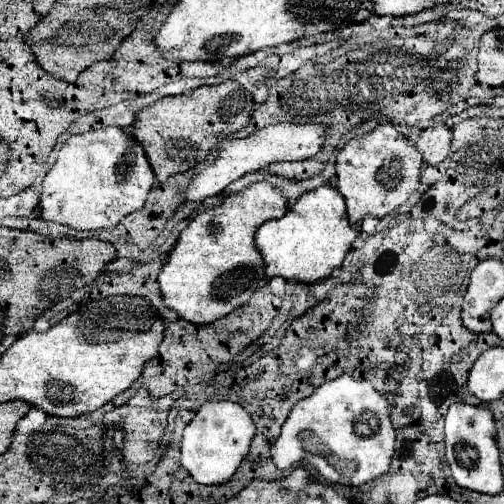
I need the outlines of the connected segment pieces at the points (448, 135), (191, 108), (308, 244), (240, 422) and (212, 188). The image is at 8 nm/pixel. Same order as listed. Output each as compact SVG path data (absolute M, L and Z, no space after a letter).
M438 122L422 130L416 148L424 154L424 162L434 166L434 164L440 164L448 156L450 142L452 142L452 130L446 124Z
M226 80L216 86L200 86L178 96L160 98L152 106L136 112L128 134L146 150L156 180L166 182L168 176L186 172L206 160L226 136L242 130L250 122L252 108L252 96L240 90L236 80Z
M322 184L316 190L302 194L282 218L264 222L256 232L256 246L264 256L268 280L282 276L286 280L294 278L310 284L328 278L342 266L342 260L358 234L360 226L348 222L342 194L334 186Z
M206 402L184 428L184 436L180 442L180 464L198 484L226 484L240 462L246 458L252 438L254 422L242 406L234 402Z
M272 124L266 126L262 130L256 130L254 134L250 134L244 140L230 140L222 146L218 158L200 168L200 172L192 178L192 182L186 186L186 190L182 190L182 206L186 206L188 202L202 202L210 196L216 196L220 192L224 192L224 188L238 180L240 176L248 174L248 172L256 172L272 162L296 162L296 160L306 160L310 156L314 156L326 136L326 128L322 124Z

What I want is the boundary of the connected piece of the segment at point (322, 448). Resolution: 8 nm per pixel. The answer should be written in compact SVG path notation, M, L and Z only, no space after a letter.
M340 376L336 380L328 380L322 386L318 386L312 396L300 400L292 408L288 420L282 426L282 434L278 442L272 444L274 464L280 470L284 470L296 462L306 462L306 466L320 470L320 474L332 484L360 486L372 478L386 474L390 468L390 460L396 450L396 436L388 414L390 412L388 412L386 396L376 392L370 382L354 380L352 376Z

